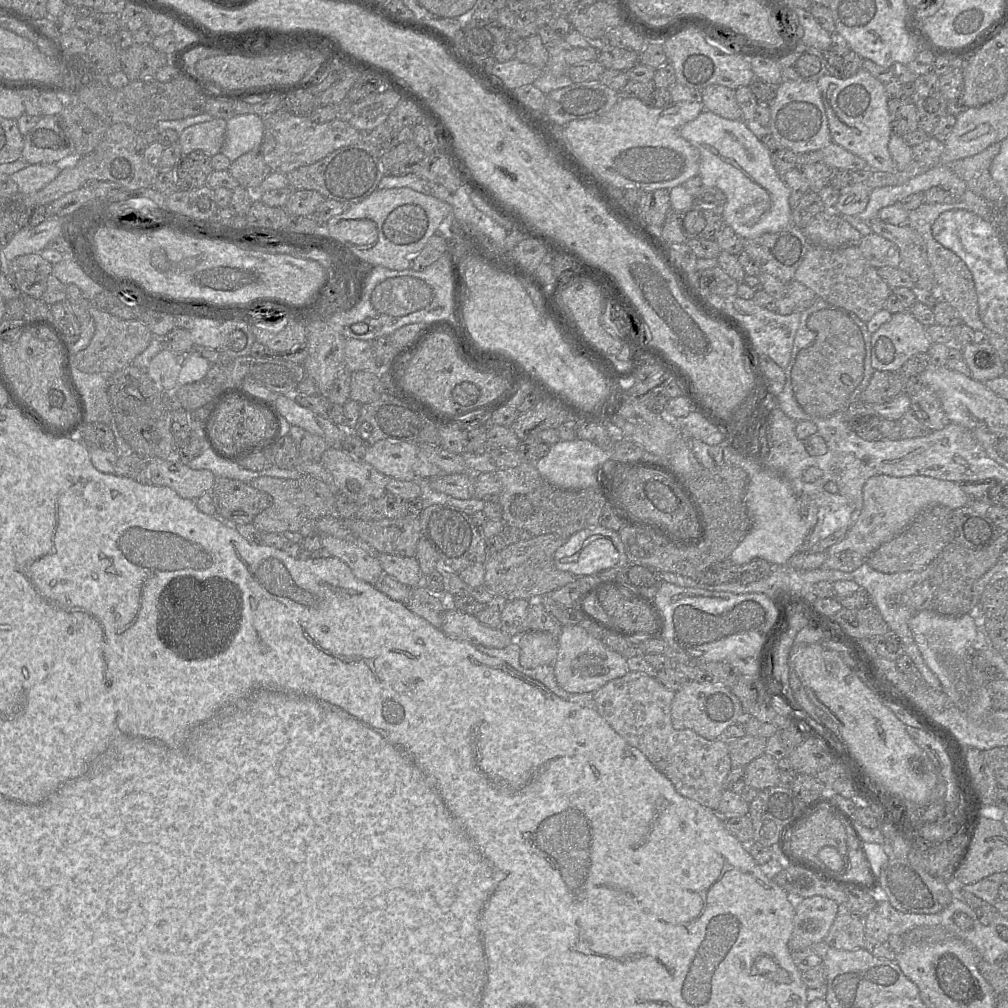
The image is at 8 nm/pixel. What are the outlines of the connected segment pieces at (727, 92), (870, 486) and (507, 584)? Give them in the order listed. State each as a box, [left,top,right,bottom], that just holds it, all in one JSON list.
[[701,85,741,120],[819,475,970,572],[483,534,576,601]]

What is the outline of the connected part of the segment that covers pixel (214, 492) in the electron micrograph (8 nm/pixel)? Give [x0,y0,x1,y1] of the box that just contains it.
[209,477,272,524]

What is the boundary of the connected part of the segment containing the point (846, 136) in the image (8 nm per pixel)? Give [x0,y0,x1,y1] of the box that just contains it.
[817,69,898,173]

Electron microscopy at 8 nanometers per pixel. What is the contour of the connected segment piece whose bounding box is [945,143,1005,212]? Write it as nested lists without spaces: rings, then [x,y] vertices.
[[[995,143],[981,153],[945,165],[965,182],[967,189],[983,198],[990,210],[1005,212],[1005,196],[990,174],[990,166],[1000,148],[1001,143]]]

